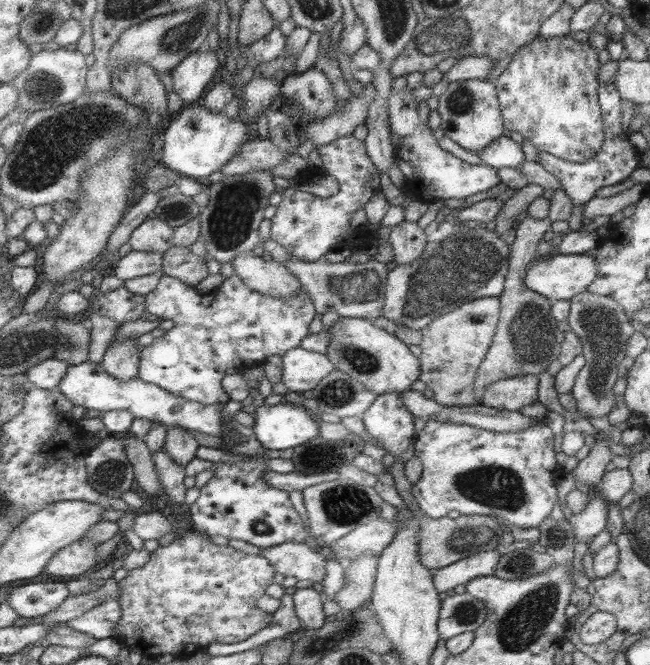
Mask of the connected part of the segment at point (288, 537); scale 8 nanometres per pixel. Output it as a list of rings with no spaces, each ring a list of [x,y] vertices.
[[[243,455],[249,457],[247,463],[213,463],[212,477],[200,488],[196,501],[189,505],[191,530],[207,536],[219,534],[227,540],[243,540],[261,549],[282,542],[304,542],[306,535],[299,514],[289,501],[288,492],[269,486],[263,482],[262,472],[267,471],[263,455]]]

